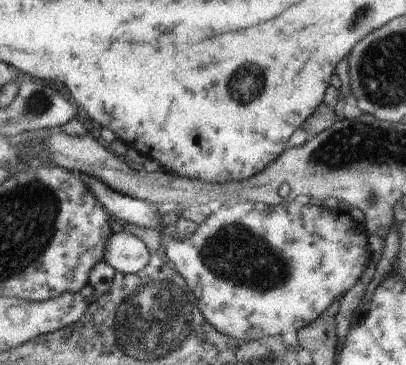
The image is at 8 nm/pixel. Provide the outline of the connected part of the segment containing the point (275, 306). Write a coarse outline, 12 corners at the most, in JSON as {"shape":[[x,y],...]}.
{"shape":[[83,184],[161,254],[219,334],[301,330],[371,262],[347,212],[242,201],[187,240]]}

